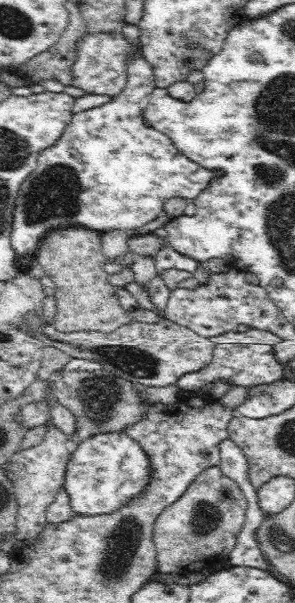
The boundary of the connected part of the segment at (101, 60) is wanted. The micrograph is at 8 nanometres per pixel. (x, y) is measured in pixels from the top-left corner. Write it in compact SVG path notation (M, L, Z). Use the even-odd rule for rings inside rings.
M86 32L77 40L73 66L73 87L95 95L119 95L128 79L128 66L141 55L140 41L128 40L120 32Z

